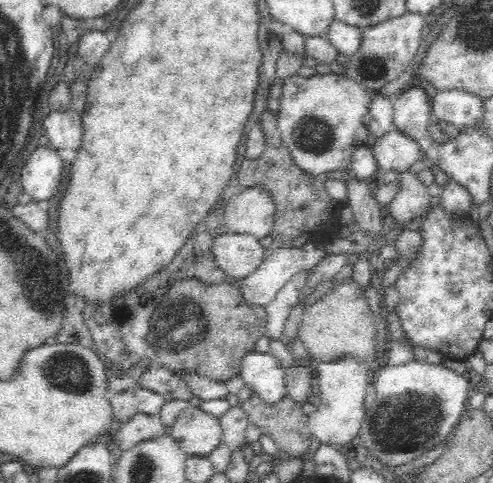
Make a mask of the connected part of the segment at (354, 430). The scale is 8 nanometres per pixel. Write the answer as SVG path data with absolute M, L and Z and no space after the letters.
M340 358L334 362L317 364L320 404L309 416L310 434L321 443L333 445L348 444L361 432L366 404L366 387L370 381L370 368L353 358Z

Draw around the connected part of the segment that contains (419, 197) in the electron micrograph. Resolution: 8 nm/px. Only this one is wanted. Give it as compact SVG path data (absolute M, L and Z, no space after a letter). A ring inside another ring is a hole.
M402 172L399 177L401 188L399 194L392 200L390 206L390 219L394 224L405 224L417 218L423 219L432 208L429 190L423 186L416 175Z

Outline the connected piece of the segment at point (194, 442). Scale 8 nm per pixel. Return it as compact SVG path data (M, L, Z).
M185 408L172 423L168 434L178 443L184 454L208 457L223 444L220 417L202 408Z

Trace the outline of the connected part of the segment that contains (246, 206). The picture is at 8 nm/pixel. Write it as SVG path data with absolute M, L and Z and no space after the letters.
M259 185L241 188L224 204L226 233L250 234L262 239L271 235L275 205L270 193Z

